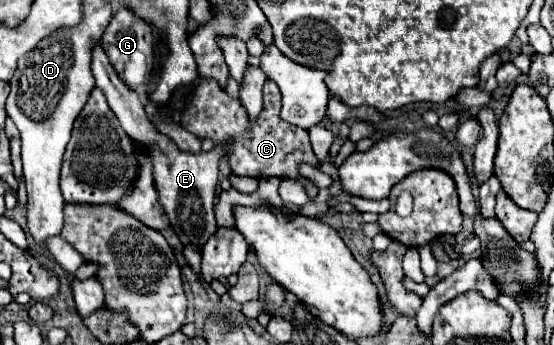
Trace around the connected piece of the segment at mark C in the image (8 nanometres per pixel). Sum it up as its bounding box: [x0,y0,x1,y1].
[181,81,319,199]

